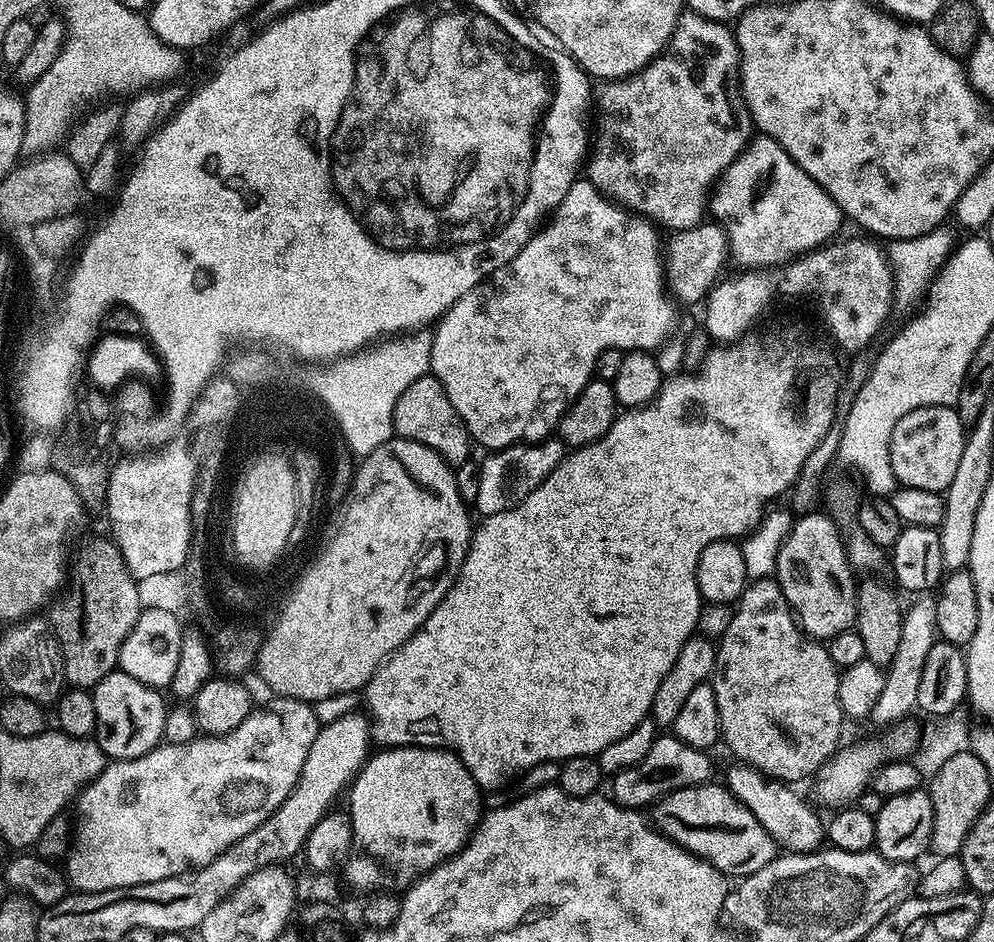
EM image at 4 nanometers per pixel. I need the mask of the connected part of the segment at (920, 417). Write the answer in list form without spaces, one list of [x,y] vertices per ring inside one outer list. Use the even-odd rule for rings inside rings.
[[[939,404],[910,410],[894,426],[890,438],[890,466],[897,485],[943,493],[957,473],[966,437],[966,426],[955,407]]]

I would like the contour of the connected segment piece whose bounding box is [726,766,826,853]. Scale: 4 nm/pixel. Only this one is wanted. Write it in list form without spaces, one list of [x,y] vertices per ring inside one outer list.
[[[735,766],[728,772],[726,787],[746,805],[762,822],[762,826],[772,835],[781,849],[789,853],[815,852],[825,843],[826,824],[820,816],[795,792],[795,787],[784,782],[773,782],[755,768]]]

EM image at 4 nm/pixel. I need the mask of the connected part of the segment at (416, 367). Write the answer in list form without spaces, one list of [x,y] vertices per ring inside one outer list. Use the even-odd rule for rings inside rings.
[[[412,330],[364,348],[364,353],[348,363],[311,381],[341,418],[342,433],[349,450],[357,457],[370,455],[378,446],[393,439],[394,406],[418,378],[429,375],[432,332]]]

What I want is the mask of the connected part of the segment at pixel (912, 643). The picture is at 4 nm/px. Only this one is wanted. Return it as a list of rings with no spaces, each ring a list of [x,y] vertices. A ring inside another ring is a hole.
[[[916,598],[912,605],[907,605],[902,622],[902,638],[898,641],[898,651],[891,663],[886,666],[882,694],[870,717],[871,723],[891,726],[913,715],[918,702],[918,685],[922,683],[922,666],[926,666],[926,654],[930,646],[938,643],[936,631],[936,601],[932,598]]]

